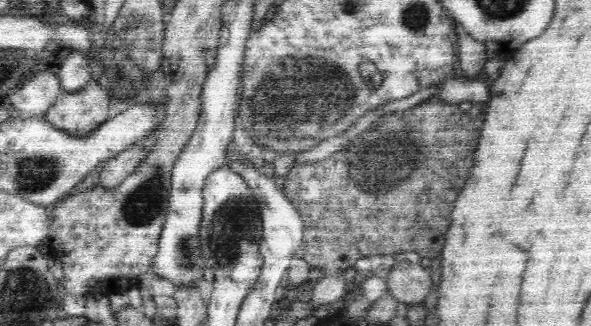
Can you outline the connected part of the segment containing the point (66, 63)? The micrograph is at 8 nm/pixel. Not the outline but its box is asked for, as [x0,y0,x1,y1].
[57,50,92,92]

